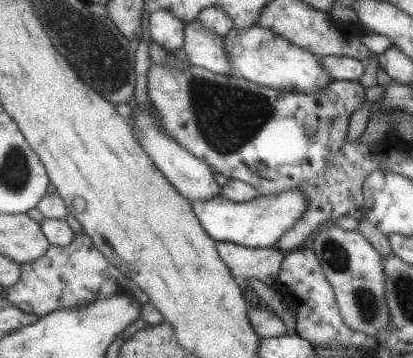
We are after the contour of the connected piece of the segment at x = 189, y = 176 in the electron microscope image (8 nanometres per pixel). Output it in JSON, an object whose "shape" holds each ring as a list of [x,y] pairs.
{"shape":[[[142,17],[142,31],[144,34],[140,36],[140,39],[135,44],[135,86],[133,89],[134,99],[136,105],[134,105],[134,111],[131,113],[132,117],[132,131],[136,141],[140,144],[140,148],[146,152],[146,156],[152,161],[152,164],[160,171],[160,174],[174,187],[174,190],[178,192],[182,197],[185,197],[188,201],[204,201],[213,198],[220,192],[220,187],[217,185],[210,168],[206,166],[200,159],[197,159],[190,152],[183,149],[180,144],[167,136],[157,126],[157,123],[151,116],[149,105],[147,104],[147,87],[146,87],[146,70],[151,64],[148,53],[148,42],[150,40],[148,28],[144,25],[144,17]]]}

